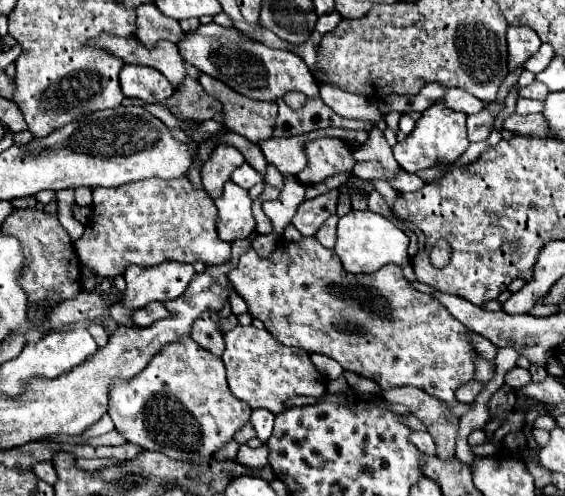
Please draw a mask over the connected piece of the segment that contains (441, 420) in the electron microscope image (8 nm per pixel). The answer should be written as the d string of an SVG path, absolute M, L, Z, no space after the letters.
M413 386L385 390L383 398L389 404L405 404L427 426L427 432L437 444L437 456L441 460L451 460L455 456L459 418L449 410L449 406L443 400L429 396L419 388L409 388Z

